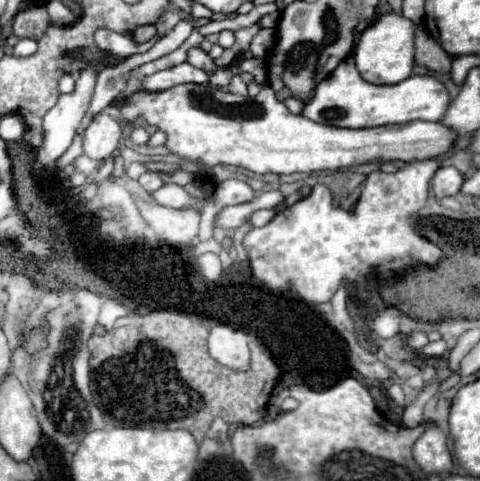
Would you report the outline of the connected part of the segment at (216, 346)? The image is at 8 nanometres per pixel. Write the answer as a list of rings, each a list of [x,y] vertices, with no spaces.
[[[223,323],[213,325],[209,333],[209,353],[215,361],[233,371],[247,371],[251,363],[247,335]]]

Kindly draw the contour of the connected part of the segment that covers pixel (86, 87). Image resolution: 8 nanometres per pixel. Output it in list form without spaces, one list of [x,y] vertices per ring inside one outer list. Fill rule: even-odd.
[[[87,67],[85,71],[81,71],[77,77],[77,83],[75,83],[75,93],[61,95],[57,105],[43,117],[43,145],[35,151],[33,171],[43,171],[47,165],[51,165],[55,159],[59,159],[71,147],[73,137],[77,133],[77,127],[89,109],[95,81],[97,81],[97,69],[95,67]]]

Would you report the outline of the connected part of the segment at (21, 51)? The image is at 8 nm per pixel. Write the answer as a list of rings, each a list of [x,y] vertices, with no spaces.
[[[23,37],[13,47],[13,57],[29,57],[35,51],[37,51],[37,41],[35,39],[29,39],[29,37]]]

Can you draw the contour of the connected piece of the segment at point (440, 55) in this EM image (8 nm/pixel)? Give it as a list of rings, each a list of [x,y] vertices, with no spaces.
[[[417,25],[417,29],[415,29],[415,63],[429,71],[435,71],[437,75],[451,73],[449,55],[423,29],[423,25]]]

